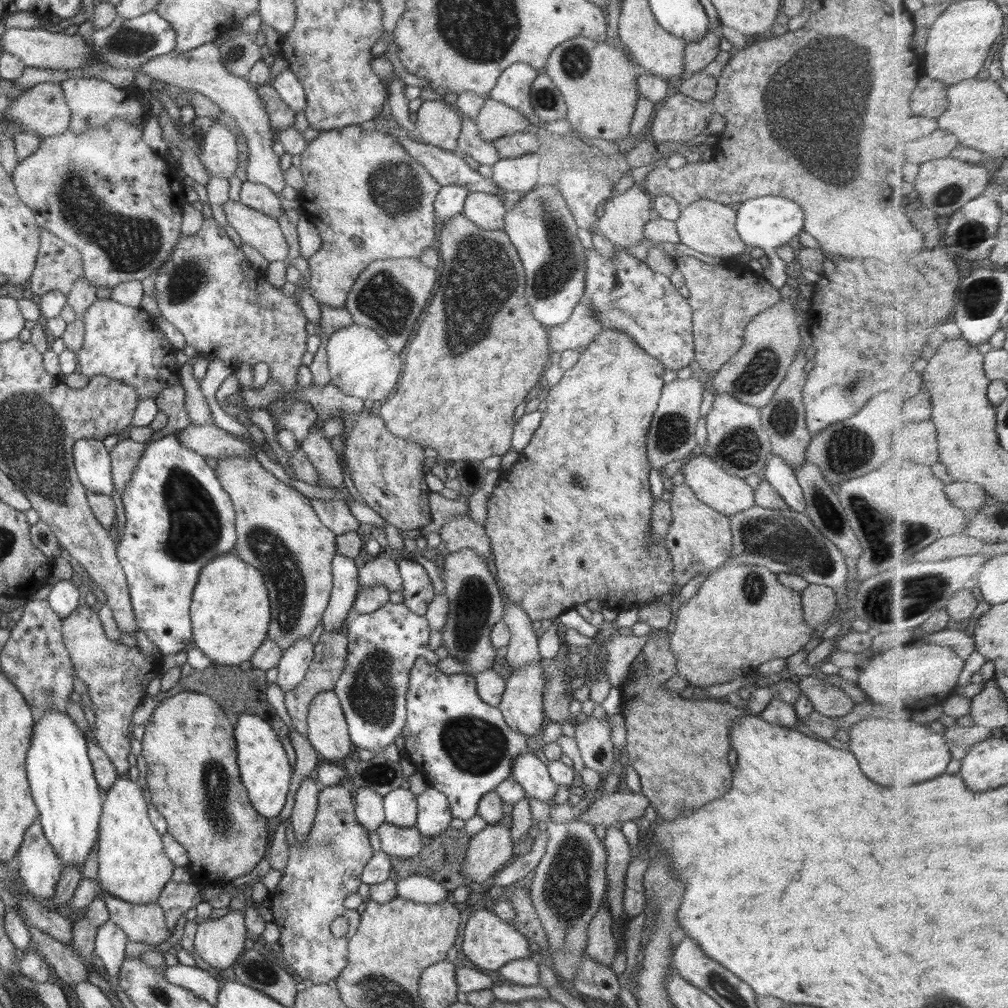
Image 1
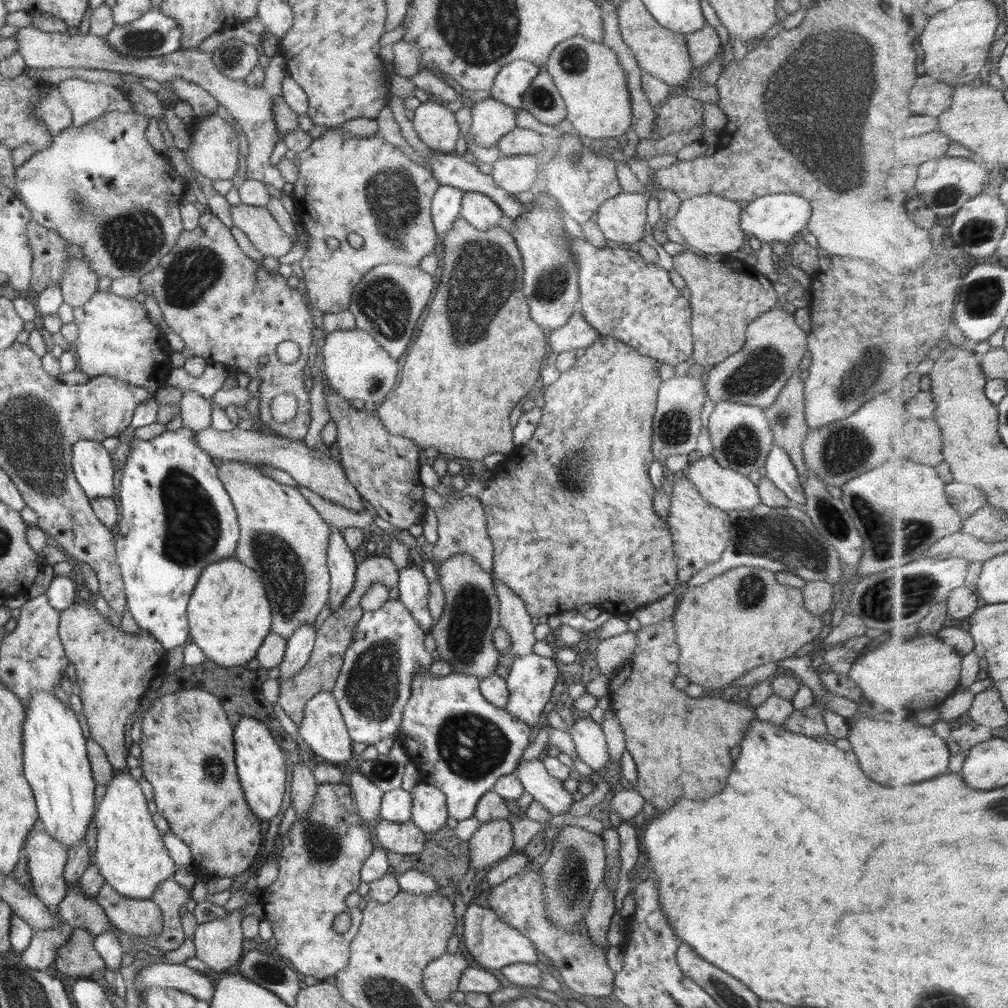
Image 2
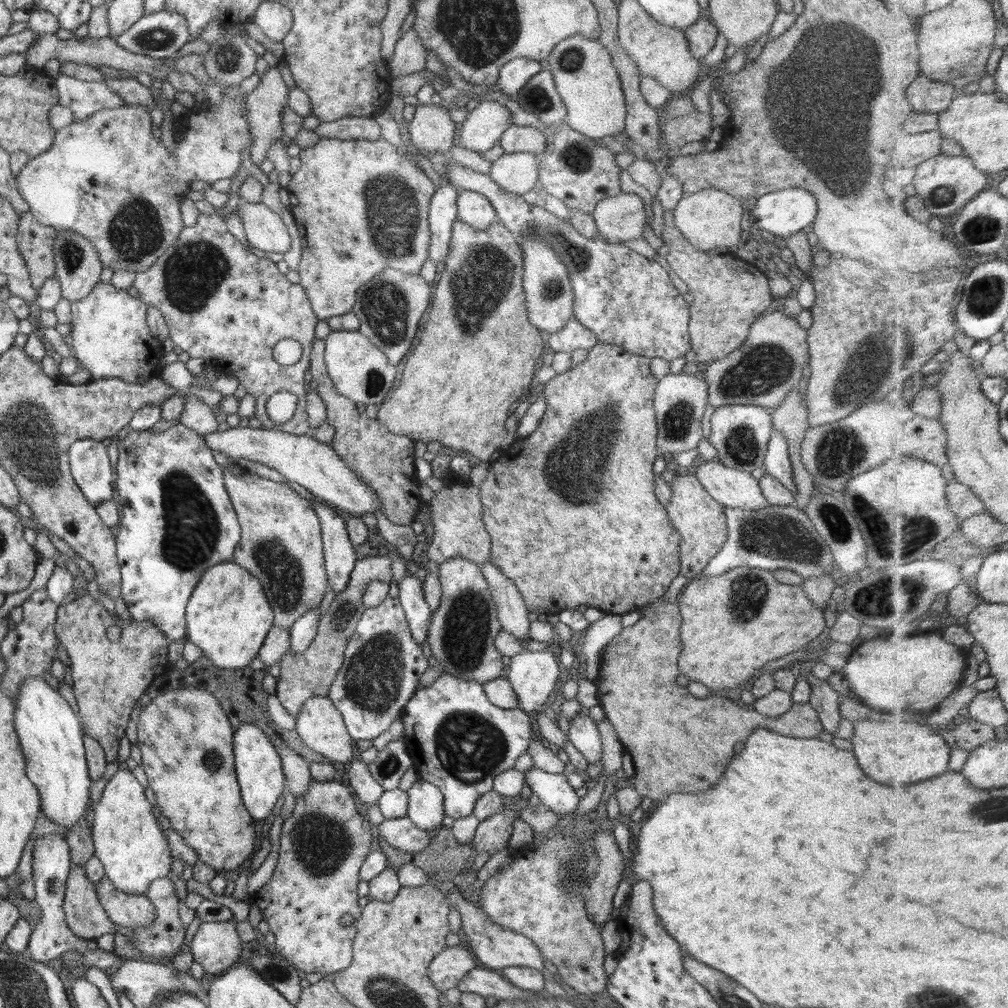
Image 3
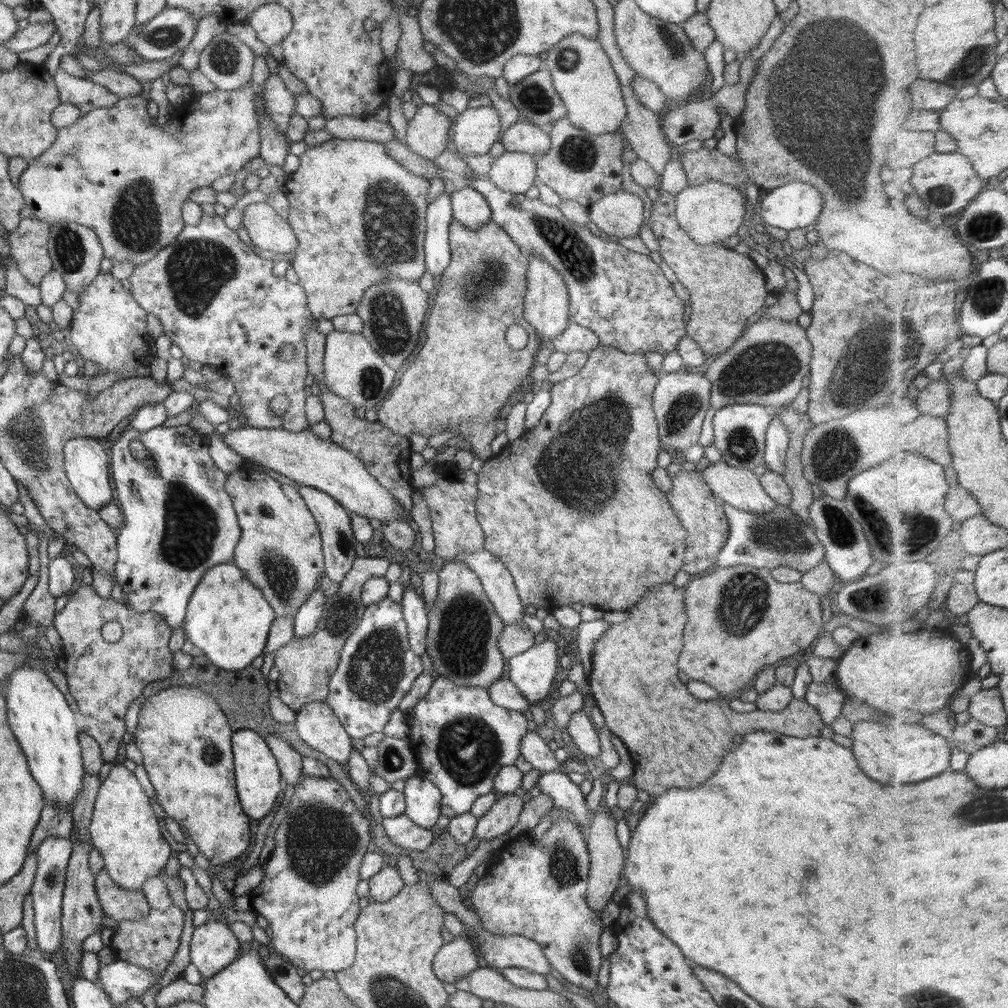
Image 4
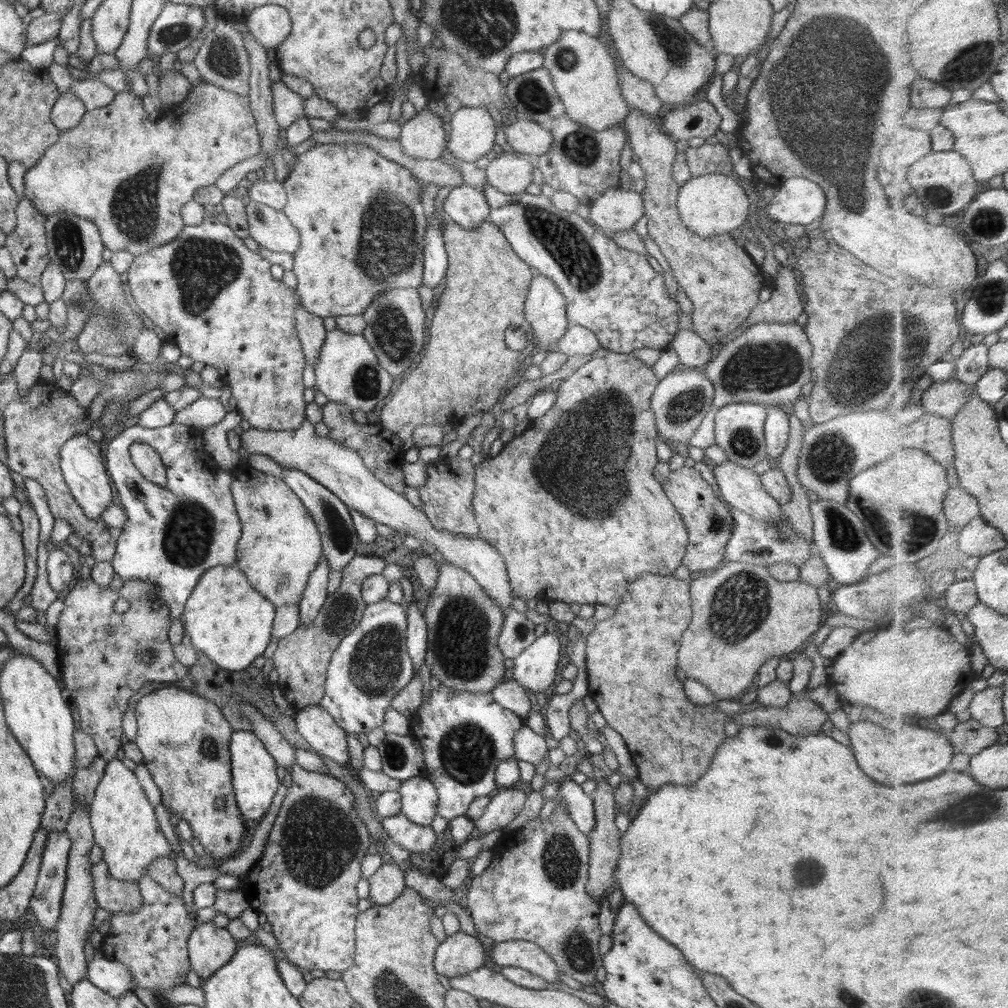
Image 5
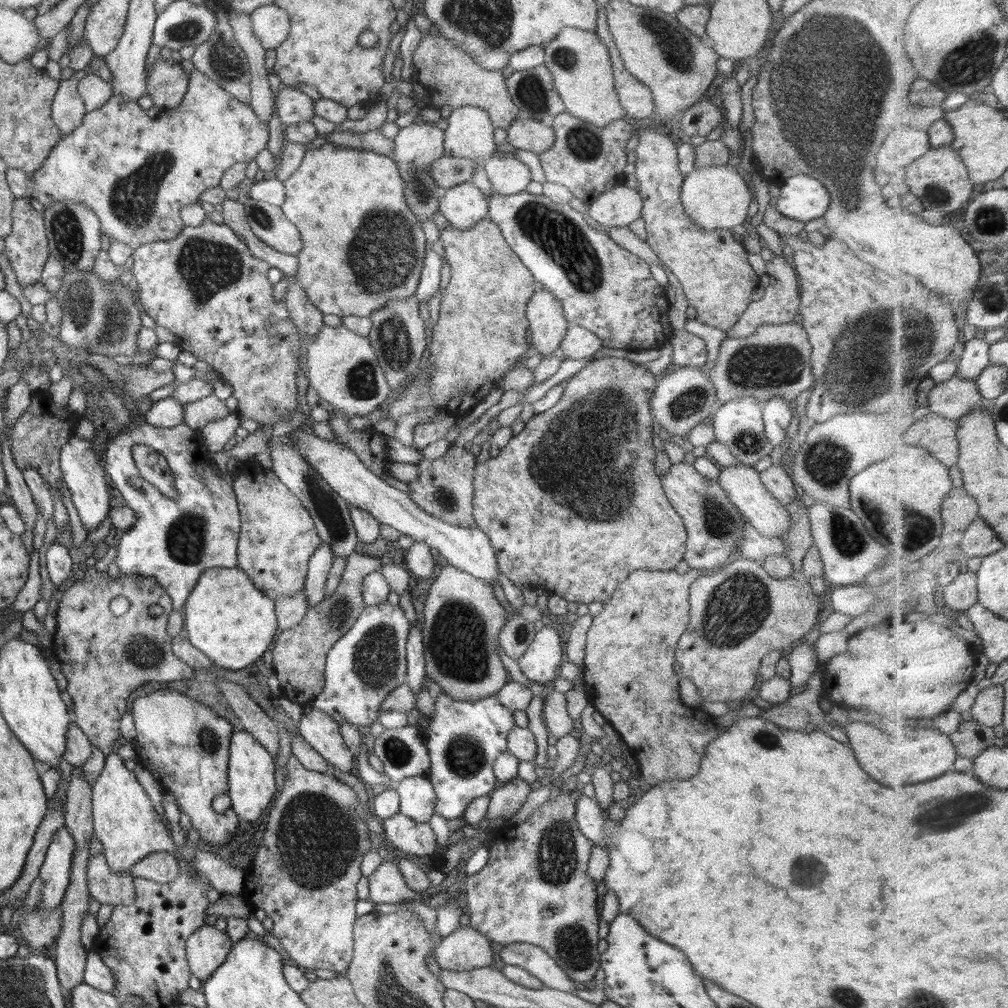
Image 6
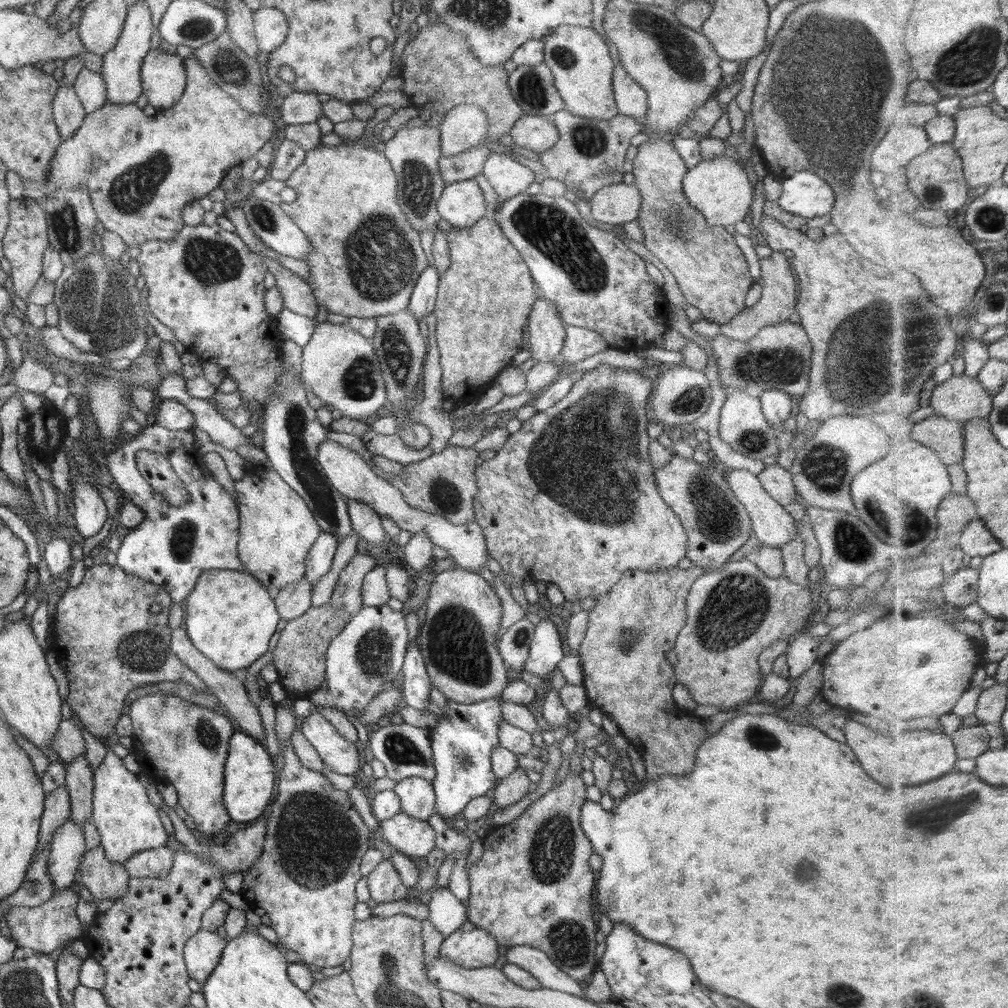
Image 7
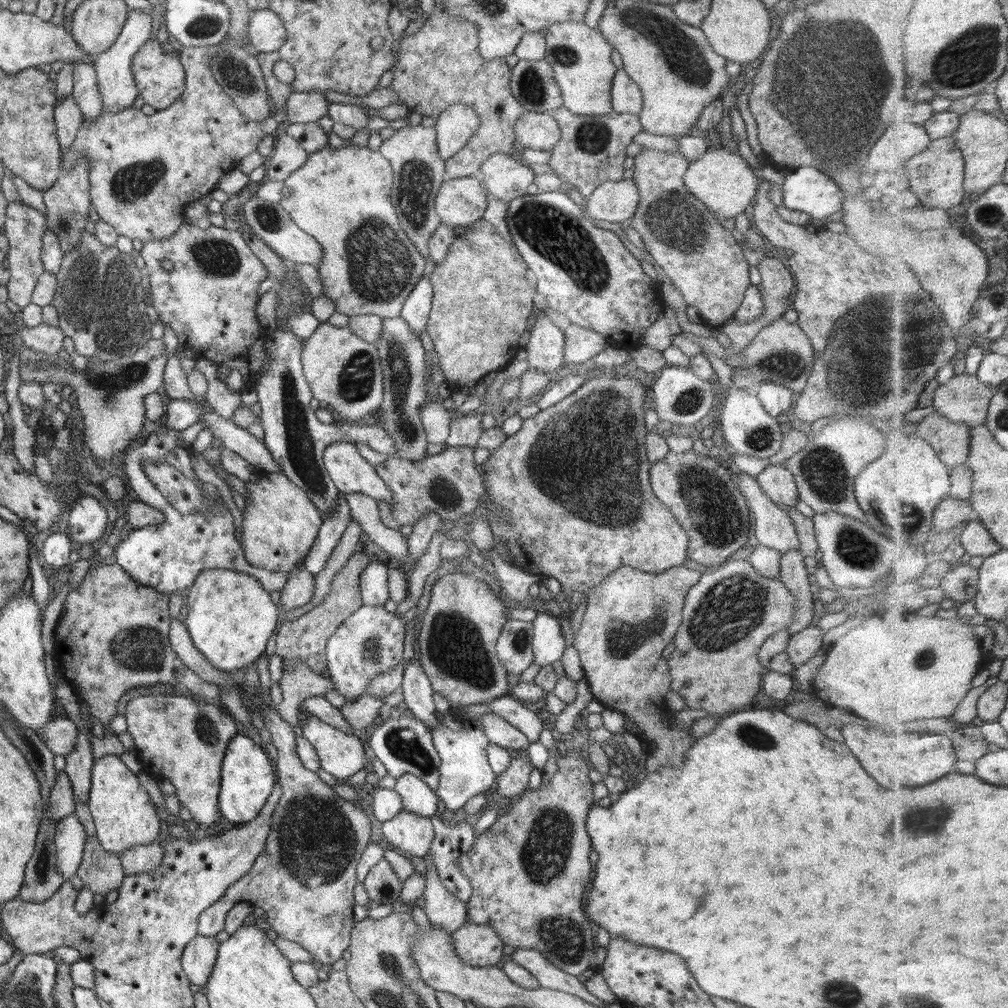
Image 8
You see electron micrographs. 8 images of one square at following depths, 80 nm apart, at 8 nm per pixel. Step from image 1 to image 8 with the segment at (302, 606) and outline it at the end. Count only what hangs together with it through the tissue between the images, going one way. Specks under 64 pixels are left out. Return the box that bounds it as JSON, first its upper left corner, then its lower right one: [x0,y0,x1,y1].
[241,472,323,573]

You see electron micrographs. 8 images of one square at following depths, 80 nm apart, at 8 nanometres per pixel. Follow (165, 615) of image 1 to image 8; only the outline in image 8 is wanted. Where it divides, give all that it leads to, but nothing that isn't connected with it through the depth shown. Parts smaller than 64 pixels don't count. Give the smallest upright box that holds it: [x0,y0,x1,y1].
[114,396,289,595]

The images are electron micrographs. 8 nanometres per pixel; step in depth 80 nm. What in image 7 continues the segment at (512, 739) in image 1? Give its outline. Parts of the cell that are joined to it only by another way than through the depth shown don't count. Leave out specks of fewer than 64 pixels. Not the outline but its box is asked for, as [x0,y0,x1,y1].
[429,699,503,818]

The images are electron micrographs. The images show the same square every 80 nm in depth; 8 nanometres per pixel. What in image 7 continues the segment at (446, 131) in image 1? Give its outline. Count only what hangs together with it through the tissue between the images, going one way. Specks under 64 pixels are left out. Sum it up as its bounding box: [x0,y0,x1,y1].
[382,125,446,232]

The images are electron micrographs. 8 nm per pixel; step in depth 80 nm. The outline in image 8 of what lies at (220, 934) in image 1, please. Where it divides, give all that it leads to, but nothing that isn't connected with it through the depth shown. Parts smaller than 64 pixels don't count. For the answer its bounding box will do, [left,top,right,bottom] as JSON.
[181,935,219,991]

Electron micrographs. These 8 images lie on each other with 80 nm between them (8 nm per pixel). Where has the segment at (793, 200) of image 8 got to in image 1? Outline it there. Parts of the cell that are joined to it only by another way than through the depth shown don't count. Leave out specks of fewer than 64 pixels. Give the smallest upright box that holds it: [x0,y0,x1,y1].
[735,195,804,290]

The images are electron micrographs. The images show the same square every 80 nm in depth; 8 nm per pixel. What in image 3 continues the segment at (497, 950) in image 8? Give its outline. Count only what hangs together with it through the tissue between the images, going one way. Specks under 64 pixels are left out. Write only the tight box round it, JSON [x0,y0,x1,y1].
[427,944,476,992]

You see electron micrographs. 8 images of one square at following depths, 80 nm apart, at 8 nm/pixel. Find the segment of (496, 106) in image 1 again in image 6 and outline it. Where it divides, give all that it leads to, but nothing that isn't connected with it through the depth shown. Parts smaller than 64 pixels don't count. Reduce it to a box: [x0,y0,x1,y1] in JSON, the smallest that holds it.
[442,108,504,162]

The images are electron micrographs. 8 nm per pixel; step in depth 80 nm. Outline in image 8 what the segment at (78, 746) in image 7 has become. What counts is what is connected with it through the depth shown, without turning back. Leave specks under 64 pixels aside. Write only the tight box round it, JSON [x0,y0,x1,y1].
[42,716,77,756]

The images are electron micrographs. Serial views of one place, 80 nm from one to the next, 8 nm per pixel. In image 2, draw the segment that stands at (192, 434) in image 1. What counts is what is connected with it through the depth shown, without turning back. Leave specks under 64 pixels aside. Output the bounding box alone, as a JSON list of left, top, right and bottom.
[194,426,364,512]

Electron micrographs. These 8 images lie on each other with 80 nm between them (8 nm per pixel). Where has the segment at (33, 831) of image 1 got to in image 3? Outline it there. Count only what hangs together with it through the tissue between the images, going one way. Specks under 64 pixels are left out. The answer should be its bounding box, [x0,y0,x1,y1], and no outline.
[27,834,99,963]

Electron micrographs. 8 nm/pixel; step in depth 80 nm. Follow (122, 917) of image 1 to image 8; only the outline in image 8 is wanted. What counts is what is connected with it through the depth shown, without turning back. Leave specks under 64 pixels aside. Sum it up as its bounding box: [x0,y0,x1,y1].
[76,836,125,896]

